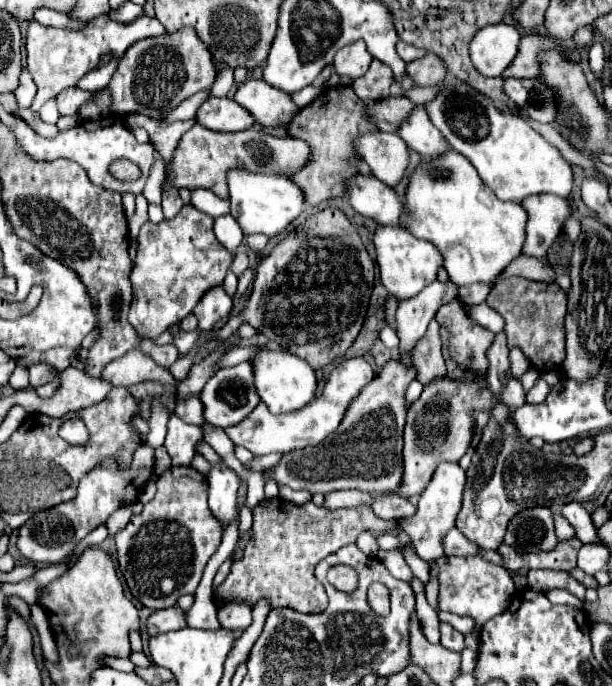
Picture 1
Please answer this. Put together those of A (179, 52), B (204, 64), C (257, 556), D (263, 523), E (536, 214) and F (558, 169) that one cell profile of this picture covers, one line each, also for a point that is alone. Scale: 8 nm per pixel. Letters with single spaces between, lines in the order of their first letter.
A B
C D
E
F

